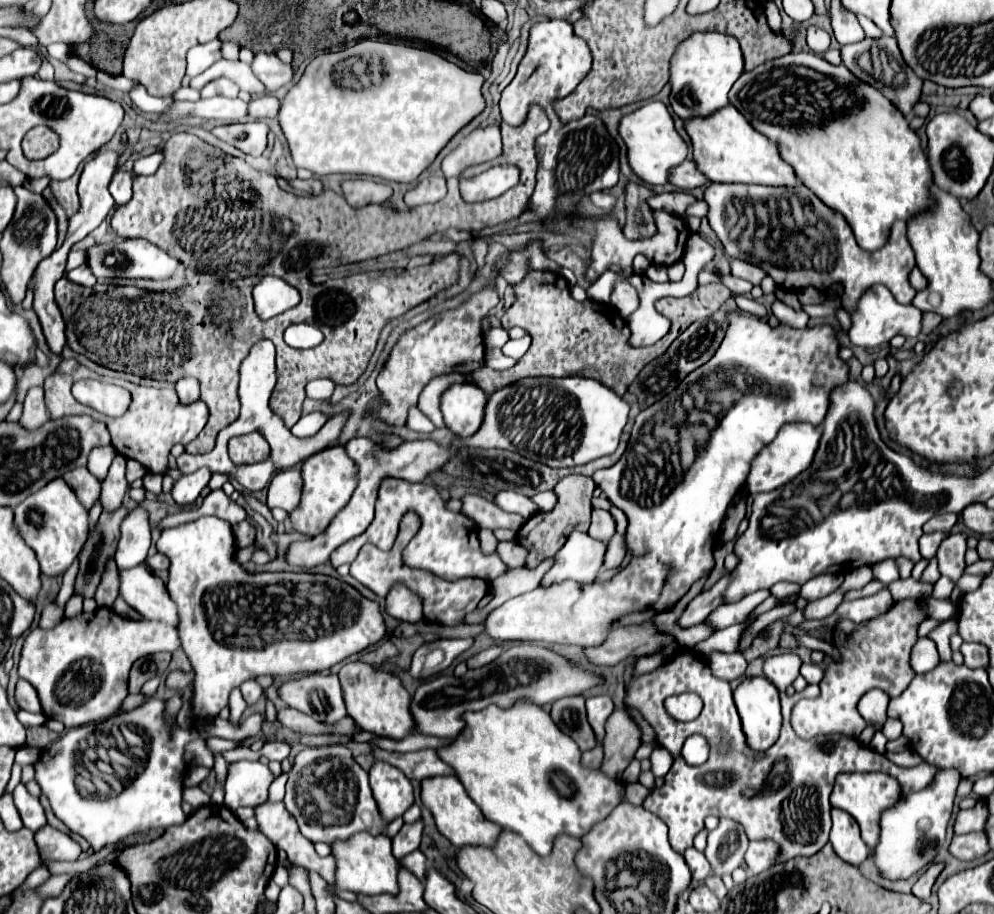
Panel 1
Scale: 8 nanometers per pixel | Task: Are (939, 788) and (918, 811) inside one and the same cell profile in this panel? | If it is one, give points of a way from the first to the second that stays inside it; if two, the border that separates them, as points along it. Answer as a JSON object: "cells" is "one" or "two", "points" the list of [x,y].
{"cells":"one","points":[[944,799]]}

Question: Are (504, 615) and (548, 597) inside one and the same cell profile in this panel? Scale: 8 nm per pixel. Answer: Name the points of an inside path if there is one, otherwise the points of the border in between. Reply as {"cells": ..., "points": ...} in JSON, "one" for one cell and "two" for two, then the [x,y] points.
{"cells":"one","points":[[526,605]]}

